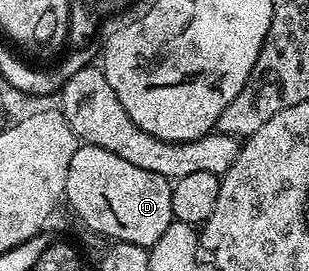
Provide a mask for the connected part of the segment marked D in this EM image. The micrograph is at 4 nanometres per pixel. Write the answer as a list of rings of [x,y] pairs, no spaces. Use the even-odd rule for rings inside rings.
[[[79,144],[72,163],[68,163],[64,201],[92,232],[110,237],[111,242],[127,241],[149,247],[158,242],[175,220],[171,184],[171,178],[135,167],[120,159],[120,155],[112,155],[112,151]]]

